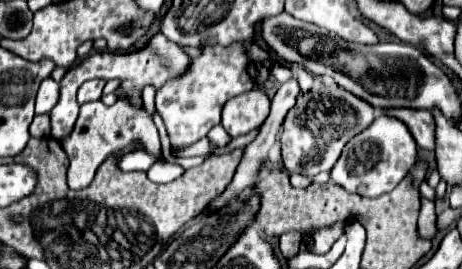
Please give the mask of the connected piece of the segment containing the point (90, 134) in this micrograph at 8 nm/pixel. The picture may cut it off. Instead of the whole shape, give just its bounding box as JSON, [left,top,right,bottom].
[61,100,163,190]

